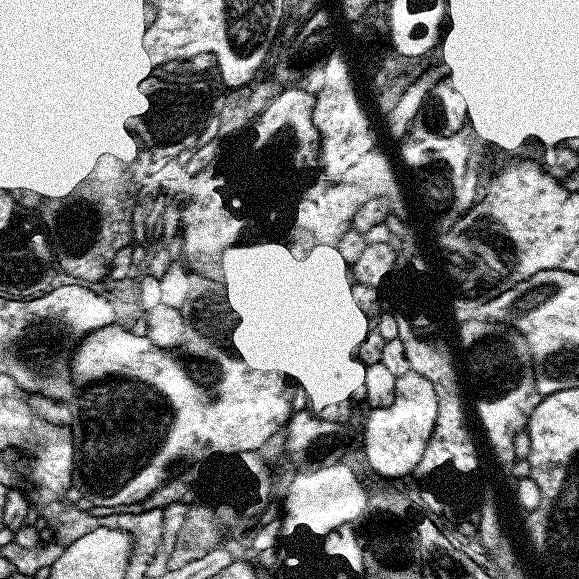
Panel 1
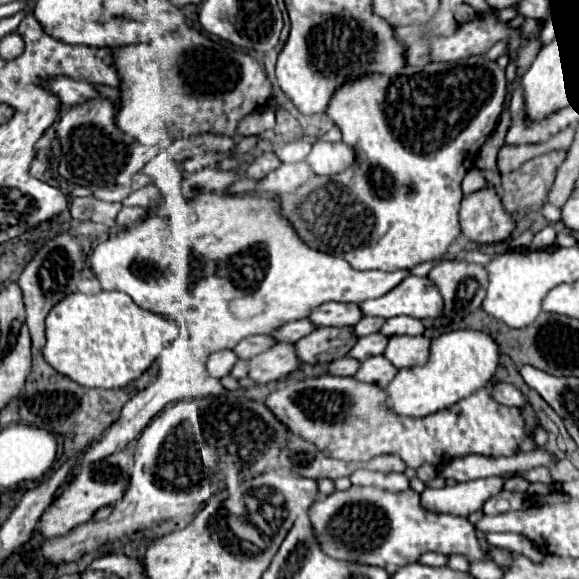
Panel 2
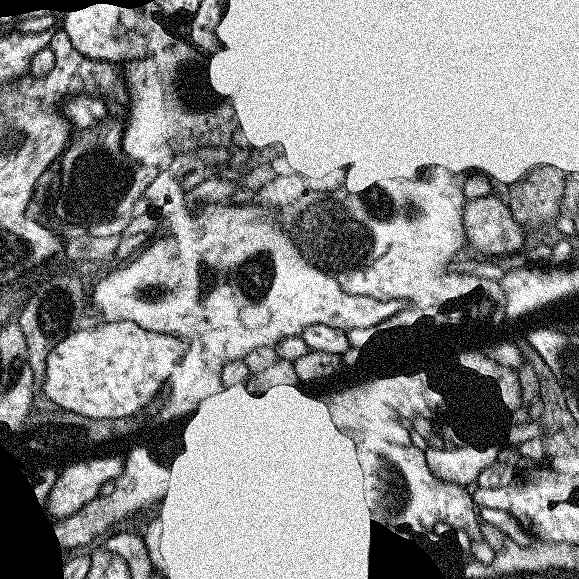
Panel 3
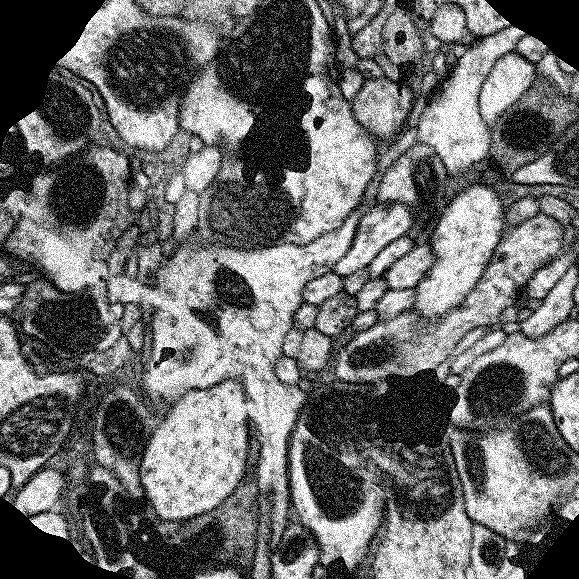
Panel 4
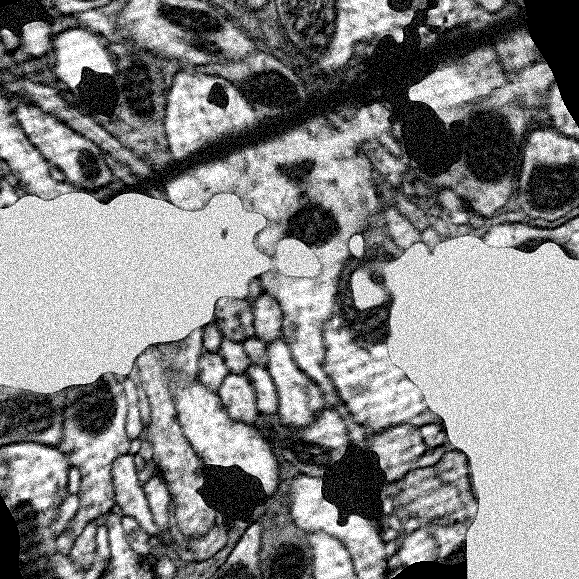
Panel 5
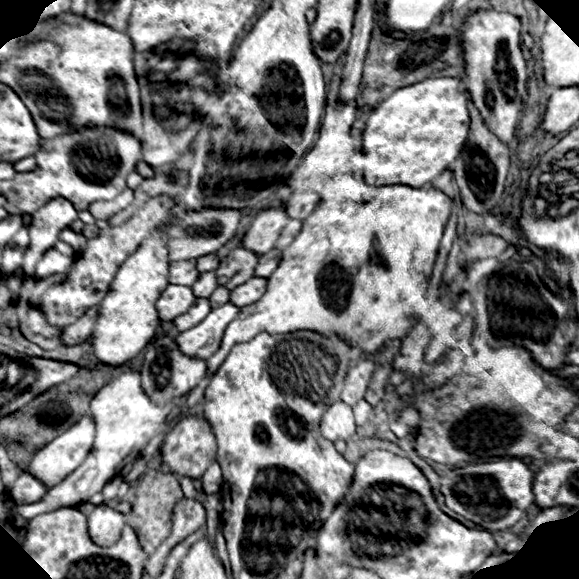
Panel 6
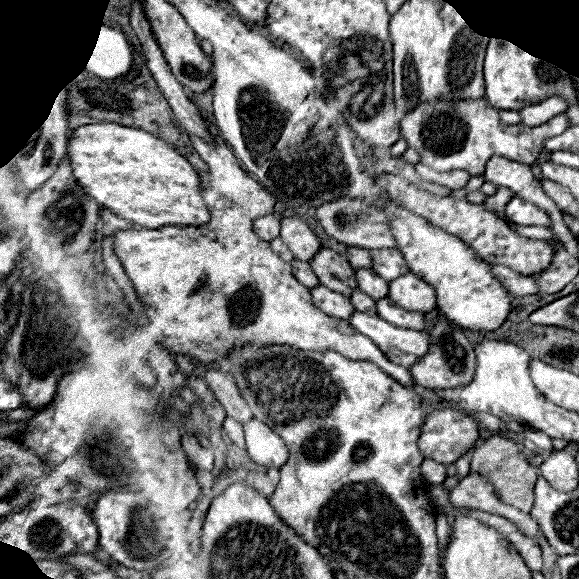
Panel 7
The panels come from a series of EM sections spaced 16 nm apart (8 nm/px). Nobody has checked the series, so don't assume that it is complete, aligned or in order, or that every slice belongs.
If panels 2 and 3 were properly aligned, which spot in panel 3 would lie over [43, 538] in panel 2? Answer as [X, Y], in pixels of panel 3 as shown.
[56, 519]

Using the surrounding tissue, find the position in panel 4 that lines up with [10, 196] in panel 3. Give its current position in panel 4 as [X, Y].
[14, 377]

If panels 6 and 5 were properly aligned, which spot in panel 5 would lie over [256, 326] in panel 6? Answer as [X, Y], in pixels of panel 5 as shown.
[312, 329]

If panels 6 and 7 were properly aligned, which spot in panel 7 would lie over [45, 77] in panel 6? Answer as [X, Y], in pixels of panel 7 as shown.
[459, 37]

